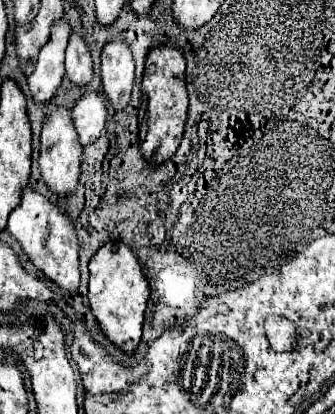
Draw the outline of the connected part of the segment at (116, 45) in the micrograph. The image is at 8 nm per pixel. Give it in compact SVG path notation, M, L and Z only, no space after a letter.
M113 38L103 46L101 52L101 76L103 92L115 110L127 106L133 88L135 64L127 40Z

